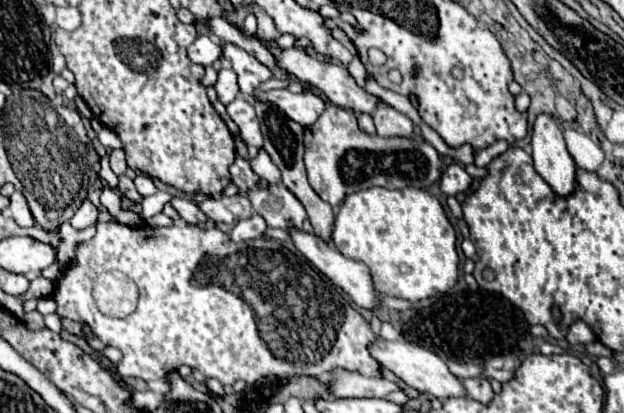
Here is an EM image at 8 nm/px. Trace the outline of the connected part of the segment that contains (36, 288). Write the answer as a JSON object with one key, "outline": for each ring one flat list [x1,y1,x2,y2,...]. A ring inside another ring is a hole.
{"outline":[[35,278,29,286,29,290,25,292,25,298,45,298,45,296,51,296,55,290,55,284,47,278]]}

